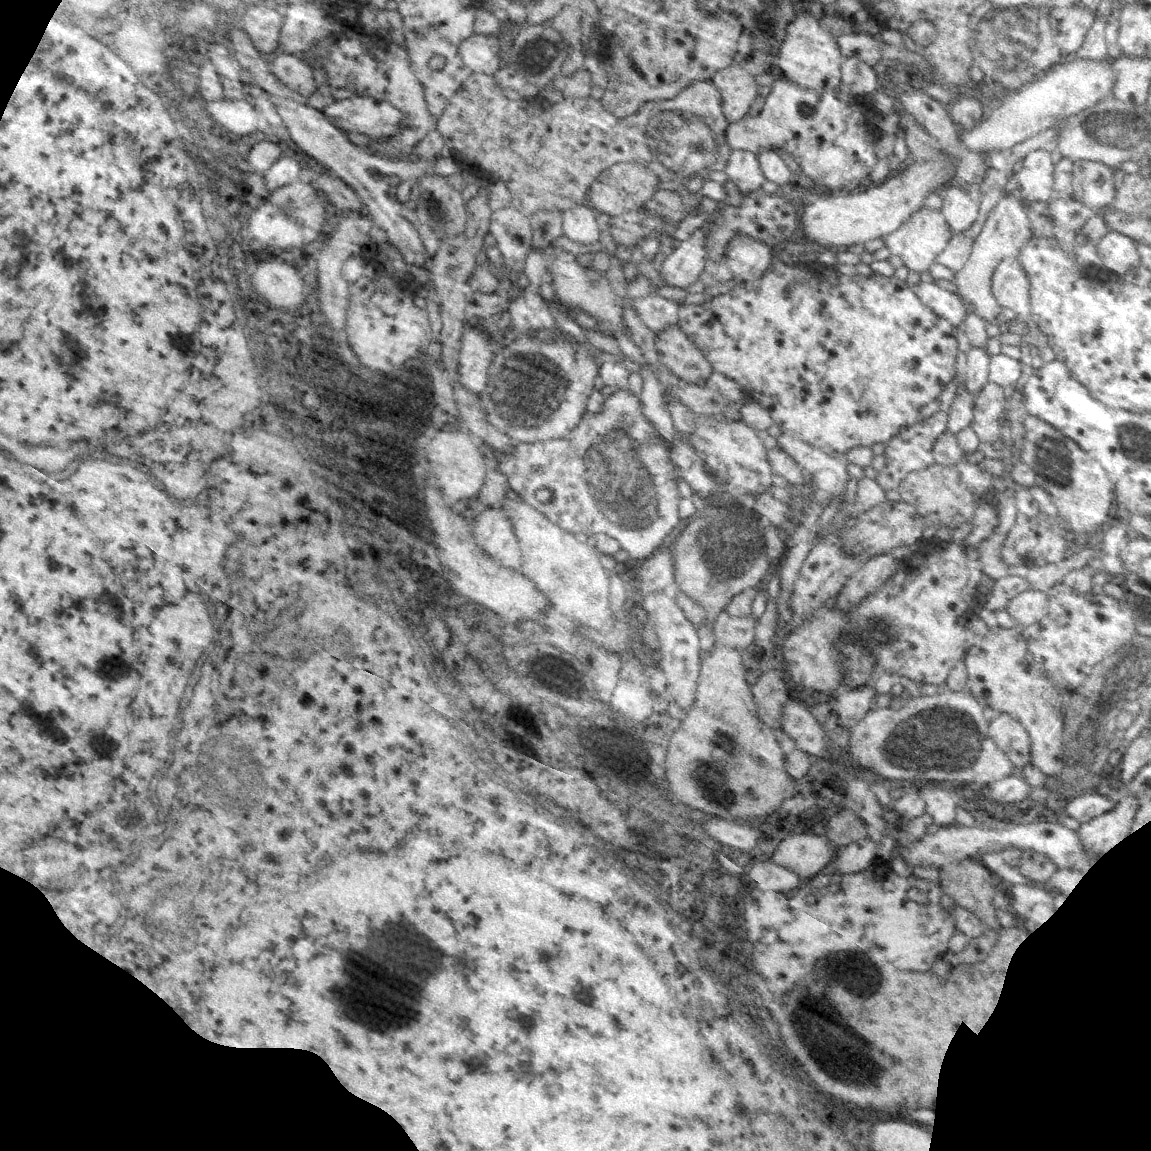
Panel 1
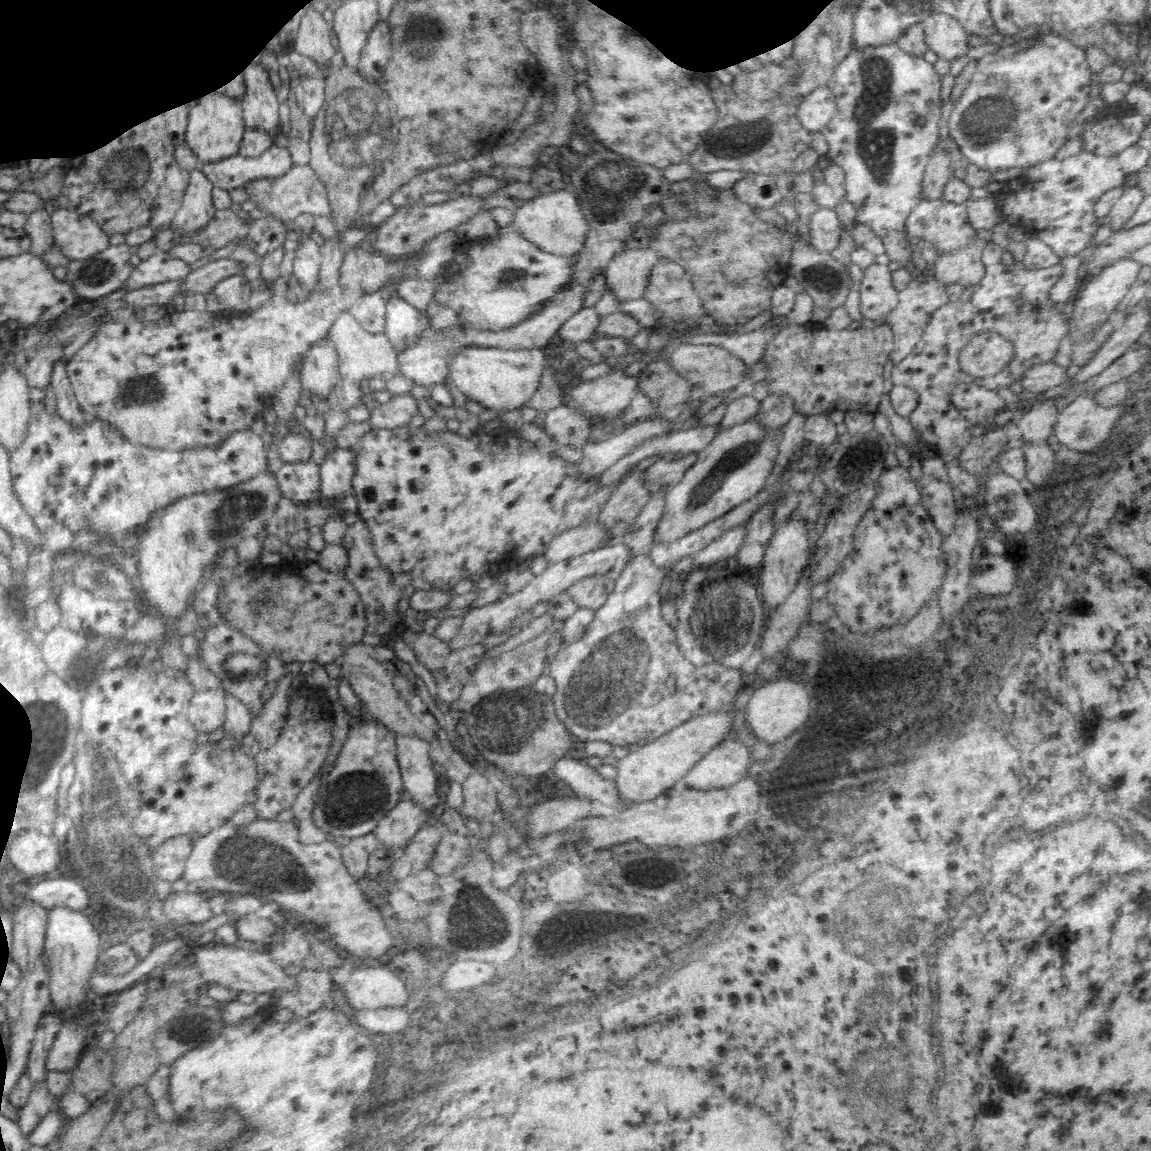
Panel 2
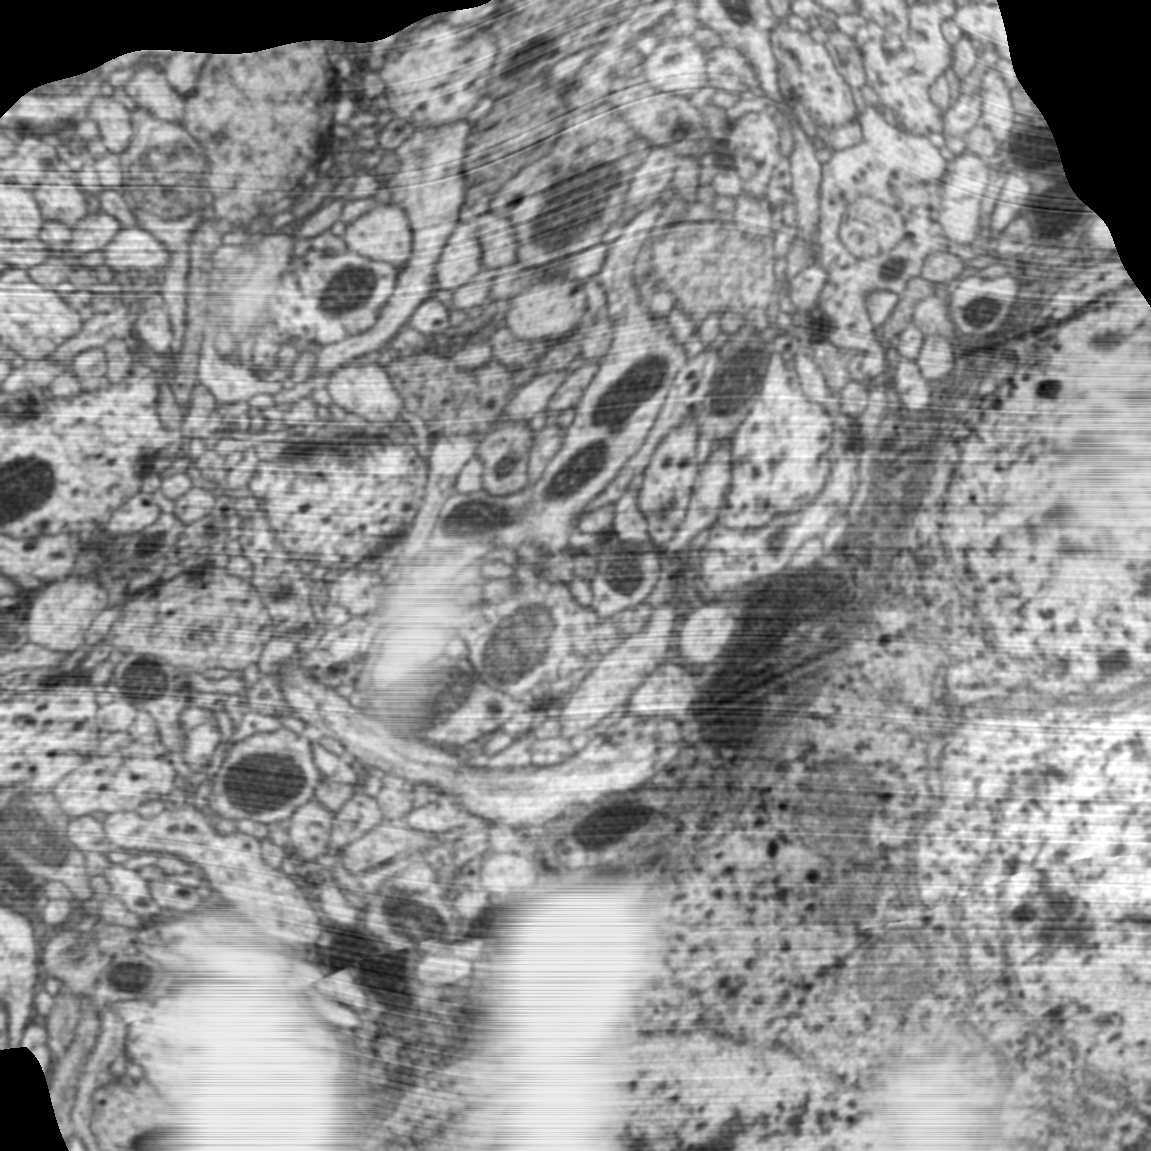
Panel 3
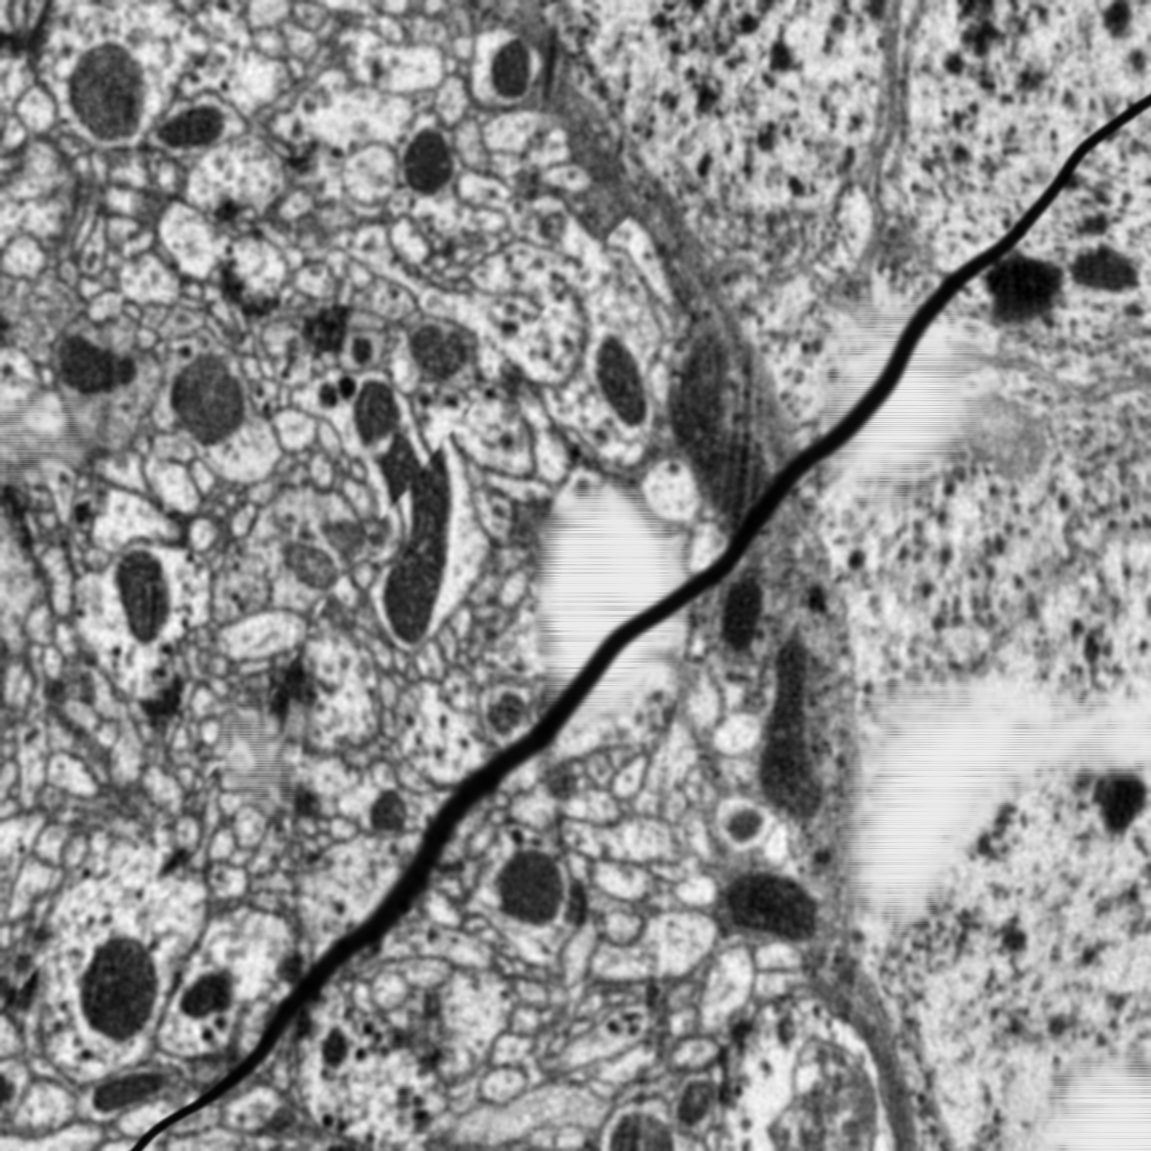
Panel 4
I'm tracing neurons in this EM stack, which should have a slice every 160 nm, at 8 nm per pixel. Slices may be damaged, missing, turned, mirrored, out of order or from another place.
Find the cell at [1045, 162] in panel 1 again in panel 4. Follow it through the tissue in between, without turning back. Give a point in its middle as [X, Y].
[74, 779]

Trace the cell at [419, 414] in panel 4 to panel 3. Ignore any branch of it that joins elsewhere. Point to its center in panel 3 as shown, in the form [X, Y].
[667, 477]

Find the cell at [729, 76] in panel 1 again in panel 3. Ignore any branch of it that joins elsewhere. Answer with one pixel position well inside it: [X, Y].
[457, 264]

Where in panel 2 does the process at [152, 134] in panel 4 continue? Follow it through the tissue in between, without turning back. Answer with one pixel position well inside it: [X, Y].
[984, 213]

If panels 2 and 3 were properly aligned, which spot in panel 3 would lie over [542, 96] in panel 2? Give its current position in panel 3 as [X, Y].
[346, 117]

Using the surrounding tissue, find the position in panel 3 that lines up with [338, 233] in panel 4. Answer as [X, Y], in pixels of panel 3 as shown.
[807, 203]

